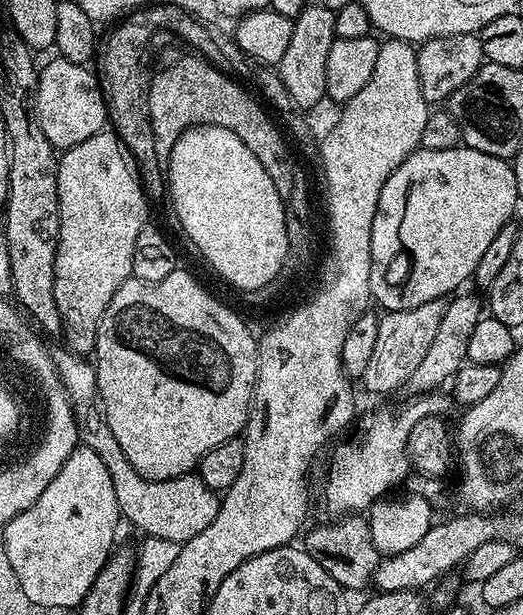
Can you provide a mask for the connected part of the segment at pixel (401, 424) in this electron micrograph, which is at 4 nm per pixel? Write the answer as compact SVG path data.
M433 392L421 394L413 397L412 402L405 404L401 410L376 410L373 414L368 414L364 419L361 417L360 431L353 436L349 442L344 442L332 454L332 459L328 462L328 479L324 482L324 502L333 510L333 515L344 516L349 512L364 512L371 507L372 503L385 497L389 493L391 486L396 485L407 476L410 471L407 440L410 430L418 420L432 415L447 415L448 402L450 398L447 393Z

